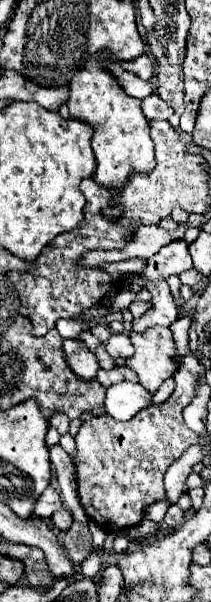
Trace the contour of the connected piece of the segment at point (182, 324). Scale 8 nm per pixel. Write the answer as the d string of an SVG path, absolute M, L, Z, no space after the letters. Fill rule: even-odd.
M179 315L179 319L173 323L173 335L177 341L177 351L179 355L187 353L187 329L191 325L191 319L187 315Z

